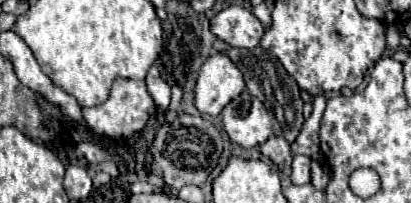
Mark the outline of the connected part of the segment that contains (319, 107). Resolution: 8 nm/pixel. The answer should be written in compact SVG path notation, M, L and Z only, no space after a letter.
M317 96L313 100L313 112L311 116L305 120L303 124L303 130L299 133L297 140L291 144L291 152L293 154L305 154L309 156L311 160L321 160L321 150L319 150L319 122L321 122L321 116L323 116L323 110L325 110L325 96Z

